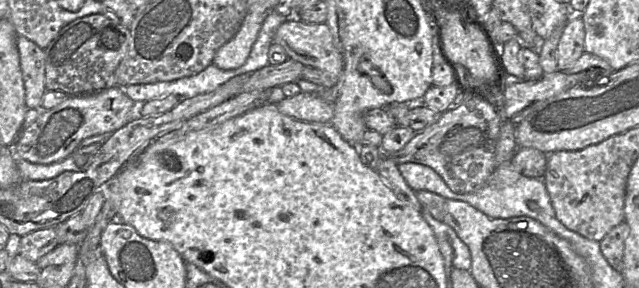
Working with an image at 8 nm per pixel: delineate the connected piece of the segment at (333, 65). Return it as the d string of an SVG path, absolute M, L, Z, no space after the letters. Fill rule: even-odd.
M298 17L288 18L278 27L273 42L284 48L288 58L336 78L336 84L340 80L344 69L344 57L342 50L338 50L334 45L333 36L326 23L307 23Z

